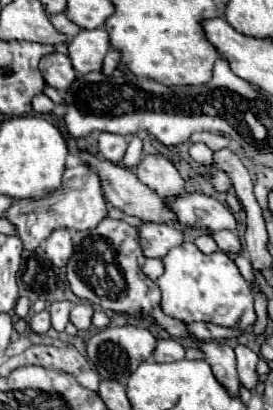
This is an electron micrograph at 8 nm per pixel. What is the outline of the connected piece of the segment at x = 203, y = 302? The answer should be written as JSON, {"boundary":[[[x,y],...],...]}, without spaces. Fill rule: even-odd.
{"boundary":[[[182,243],[164,257],[164,275],[156,281],[162,291],[160,309],[184,323],[206,321],[228,329],[238,329],[238,321],[246,309],[244,299],[252,297],[252,289],[240,275],[236,263],[226,253],[204,255],[194,243]]]}

